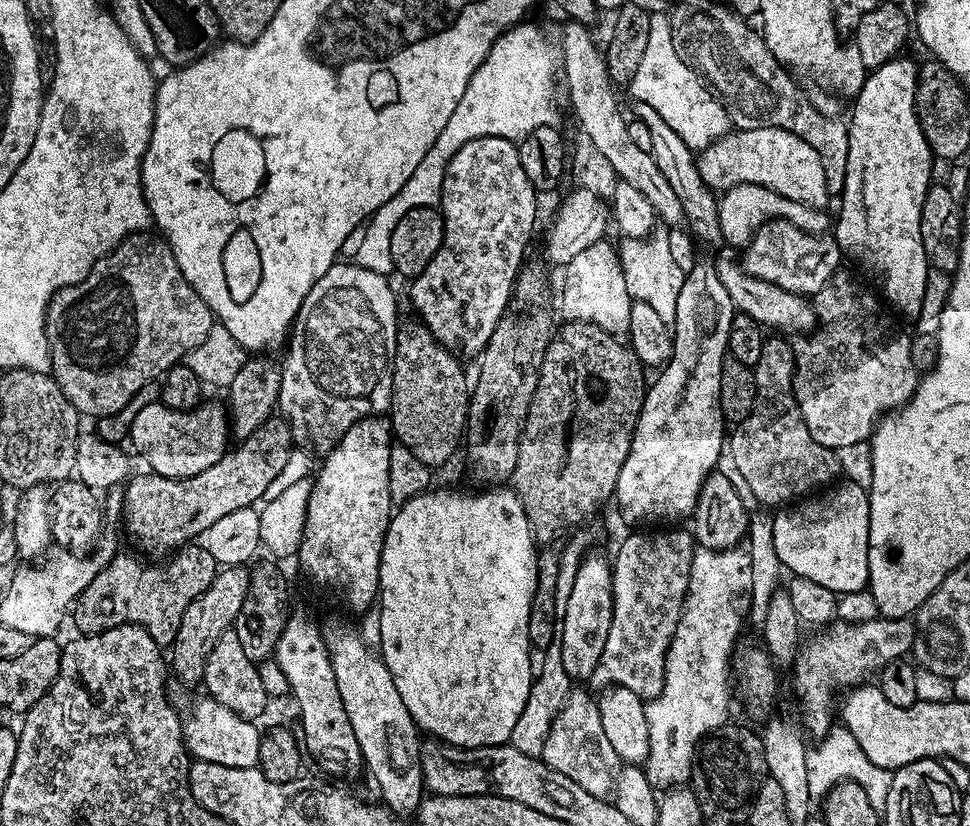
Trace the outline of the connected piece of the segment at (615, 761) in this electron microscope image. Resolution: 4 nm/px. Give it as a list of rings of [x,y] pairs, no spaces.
[[[591,691],[588,692],[569,692],[564,709],[550,726],[550,734],[542,746],[542,759],[558,770],[558,774],[566,774],[566,778],[578,782],[582,790],[608,798],[613,795],[616,774],[622,762],[614,754],[614,746],[610,746],[602,730],[602,714],[596,705],[597,697]]]

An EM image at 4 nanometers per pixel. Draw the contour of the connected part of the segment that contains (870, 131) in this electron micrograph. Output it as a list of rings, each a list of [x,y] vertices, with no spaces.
[[[904,54],[897,56],[895,61],[884,64],[882,74],[867,77],[867,83],[862,86],[858,95],[860,108],[854,109],[852,120],[847,121],[846,182],[844,191],[838,196],[840,221],[837,224],[835,221],[834,239],[847,259],[849,256],[858,267],[865,268],[872,275],[871,283],[885,301],[888,299],[902,315],[915,318],[918,310],[922,310],[922,294],[926,294],[926,278],[930,267],[919,234],[919,219],[923,200],[934,180],[934,157],[916,117],[918,64],[917,61],[907,60],[906,57]]]

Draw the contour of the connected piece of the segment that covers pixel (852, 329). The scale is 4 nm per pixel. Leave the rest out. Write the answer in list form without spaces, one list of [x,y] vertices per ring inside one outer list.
[[[837,272],[826,282],[826,286],[822,286],[822,290],[811,297],[810,303],[818,323],[811,334],[791,341],[792,352],[796,355],[792,385],[798,410],[806,422],[806,430],[810,430],[810,438],[833,450],[867,441],[875,433],[880,417],[901,408],[914,394],[918,383],[918,373],[910,358],[913,337],[904,333],[880,309],[881,301],[871,287],[863,288],[858,281],[851,280],[846,272]]]

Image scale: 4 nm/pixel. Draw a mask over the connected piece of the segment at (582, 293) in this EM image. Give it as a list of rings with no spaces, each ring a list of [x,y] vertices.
[[[607,239],[594,242],[594,246],[586,246],[571,262],[563,265],[564,272],[564,312],[570,319],[580,324],[593,324],[598,326],[612,338],[620,338],[625,335],[630,326],[630,310],[633,298],[626,290],[626,274],[620,265],[620,253],[615,243],[608,244]]]

